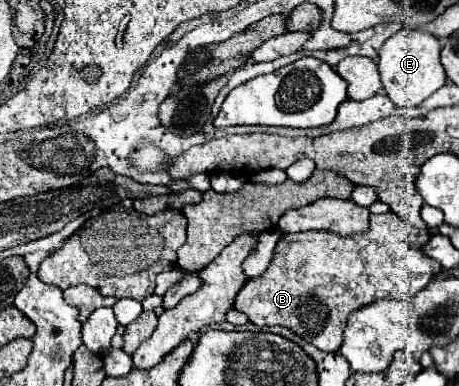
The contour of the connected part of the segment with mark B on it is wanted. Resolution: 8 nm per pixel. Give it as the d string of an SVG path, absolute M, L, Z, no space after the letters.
M395 212L371 214L369 230L359 236L335 236L335 232L299 232L285 234L277 246L269 268L259 276L251 278L235 298L235 308L243 312L257 326L281 324L297 332L301 338L325 352L335 352L341 346L343 330L349 312L363 308L381 298L405 300L423 290L431 276L441 270L441 264L427 258L421 246L429 240L429 232L411 226Z

